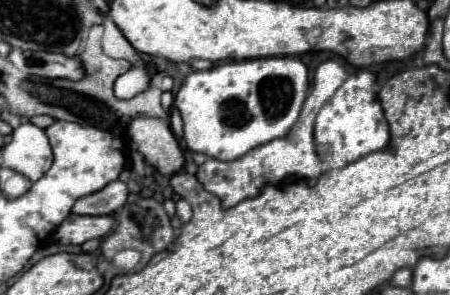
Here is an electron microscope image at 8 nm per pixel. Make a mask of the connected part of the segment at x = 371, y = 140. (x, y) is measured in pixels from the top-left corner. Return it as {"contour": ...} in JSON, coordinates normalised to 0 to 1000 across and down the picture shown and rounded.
{"contour":[[[800,234],[778,254],[742,315],[742,329],[711,369],[698,424],[698,485],[711,505],[733,505],[729,559],[738,573],[751,573],[769,566],[782,546],[796,546],[827,512],[853,505],[862,492],[862,471],[862,410],[831,322],[831,254],[818,234]]]}

